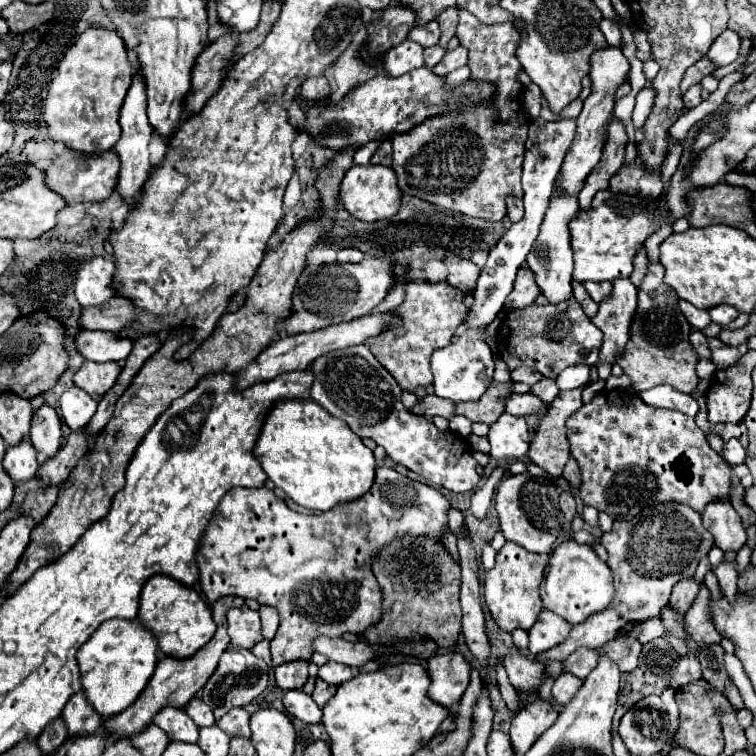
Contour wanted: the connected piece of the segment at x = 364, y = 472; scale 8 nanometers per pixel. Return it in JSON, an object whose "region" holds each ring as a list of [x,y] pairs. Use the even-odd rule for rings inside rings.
{"region":[[[283,400],[269,412],[255,444],[265,474],[295,504],[327,512],[337,504],[359,500],[375,482],[375,456],[361,438],[313,400]]]}

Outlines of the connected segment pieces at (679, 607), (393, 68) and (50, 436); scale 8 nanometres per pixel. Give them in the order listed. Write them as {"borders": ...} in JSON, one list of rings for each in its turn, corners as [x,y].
{"borders":[[[[689,576],[689,578],[685,578],[685,580],[679,580],[679,582],[673,586],[673,594],[671,594],[671,598],[669,598],[669,604],[671,604],[679,614],[685,614],[685,612],[691,608],[691,604],[693,604],[697,592],[699,592],[699,582],[697,582],[693,576]]],[[[405,40],[399,46],[393,46],[383,56],[383,68],[389,76],[401,76],[421,66],[425,66],[423,46],[415,44],[413,40]]],[[[41,404],[31,420],[31,444],[43,456],[51,458],[61,448],[61,420],[53,406]]]]}

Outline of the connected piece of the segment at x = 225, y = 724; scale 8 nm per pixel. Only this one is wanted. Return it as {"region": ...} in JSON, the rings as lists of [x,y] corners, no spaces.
{"region":[[[233,708],[217,722],[217,726],[223,728],[229,736],[245,736],[245,738],[249,738],[251,736],[251,732],[249,732],[249,716],[251,714],[245,708]]]}

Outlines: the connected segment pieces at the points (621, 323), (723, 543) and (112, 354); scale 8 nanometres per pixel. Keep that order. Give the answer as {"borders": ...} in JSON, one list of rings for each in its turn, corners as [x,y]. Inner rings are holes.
{"borders":[[[[613,280],[613,292],[607,300],[599,304],[599,312],[593,324],[603,332],[603,344],[599,348],[599,358],[607,364],[615,364],[625,344],[629,342],[629,324],[633,322],[633,312],[637,310],[637,288],[631,280]]],[[[713,502],[703,512],[703,524],[723,552],[739,552],[745,546],[745,528],[729,502]]],[[[83,330],[83,332],[79,332],[75,344],[77,344],[77,350],[87,360],[93,360],[93,362],[109,362],[109,360],[119,362],[119,360],[125,360],[129,356],[133,340],[111,334],[111,332]]]]}

